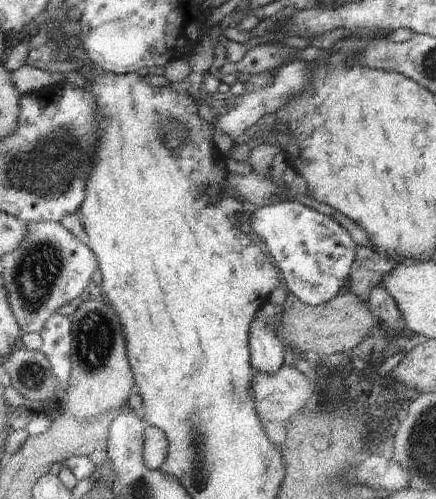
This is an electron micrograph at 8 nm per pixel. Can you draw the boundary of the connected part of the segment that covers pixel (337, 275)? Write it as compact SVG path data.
M290 199L259 207L247 217L252 225L252 235L266 241L276 259L285 286L304 303L316 307L327 304L338 297L344 287L350 286L359 244L332 216Z

